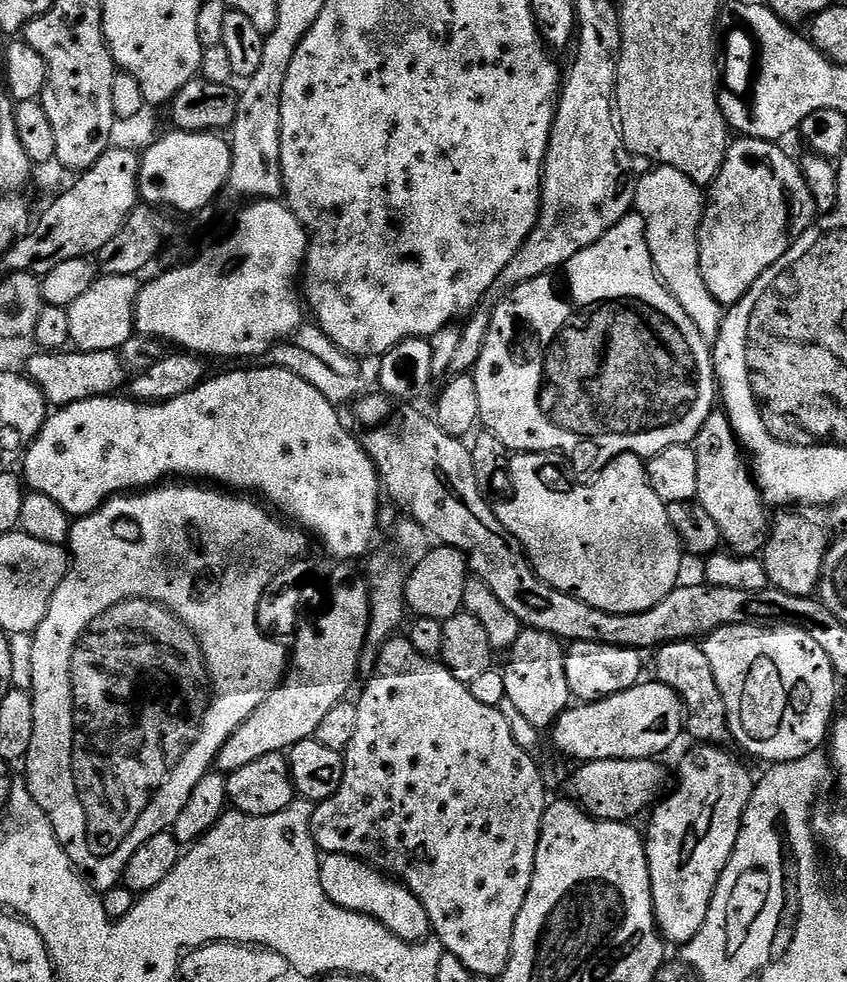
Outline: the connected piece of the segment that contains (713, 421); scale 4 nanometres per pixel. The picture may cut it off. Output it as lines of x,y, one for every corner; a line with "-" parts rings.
723,410
712,411
710,418
706,418
706,422
702,422
702,430
696,435
694,447
698,458
698,490
695,503
700,504
702,510
706,510
706,514
710,514
710,518
714,518
723,543
735,555
756,556
763,549
766,533
770,528
770,512
768,516
767,510
764,509
765,497
754,479
753,469
742,451
740,441
736,438
736,431
732,429
727,412

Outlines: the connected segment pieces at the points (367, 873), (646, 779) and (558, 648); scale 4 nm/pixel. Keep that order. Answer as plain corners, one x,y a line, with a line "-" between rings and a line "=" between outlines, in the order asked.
327,853
320,863
320,881
326,898
334,906
357,912
382,922
398,938
409,942
423,942
429,939
432,923
426,906
399,879
385,874
381,869
360,860
356,856
=
589,760
581,763
572,776
575,799
581,808
598,820
631,821
639,812
647,813
661,799
664,768
650,760
=
524,628
518,642
507,653
508,665
502,668
506,682
506,697
514,702
515,708
539,730
551,729
552,725
573,699
566,682
566,648
555,636
539,632
536,628

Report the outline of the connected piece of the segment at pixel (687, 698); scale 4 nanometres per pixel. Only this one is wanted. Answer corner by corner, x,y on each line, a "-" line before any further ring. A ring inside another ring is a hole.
675,640
660,645
655,656
655,679
661,684
670,686
680,695
680,702
684,706
684,726
687,735
692,735
701,745
727,745
732,740
732,731
728,728
726,706
722,702
718,682
714,682
710,658
706,658
703,647
696,640

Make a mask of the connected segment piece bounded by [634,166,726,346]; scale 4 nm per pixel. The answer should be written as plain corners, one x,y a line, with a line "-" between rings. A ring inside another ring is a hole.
656,166
634,184
634,211
646,226
646,242
650,246
656,272
670,294
686,310
690,322
702,334
704,341
715,345
720,327
726,315
725,305
719,304
706,290
706,282
700,269
700,220
706,203
701,185
695,184
682,170

